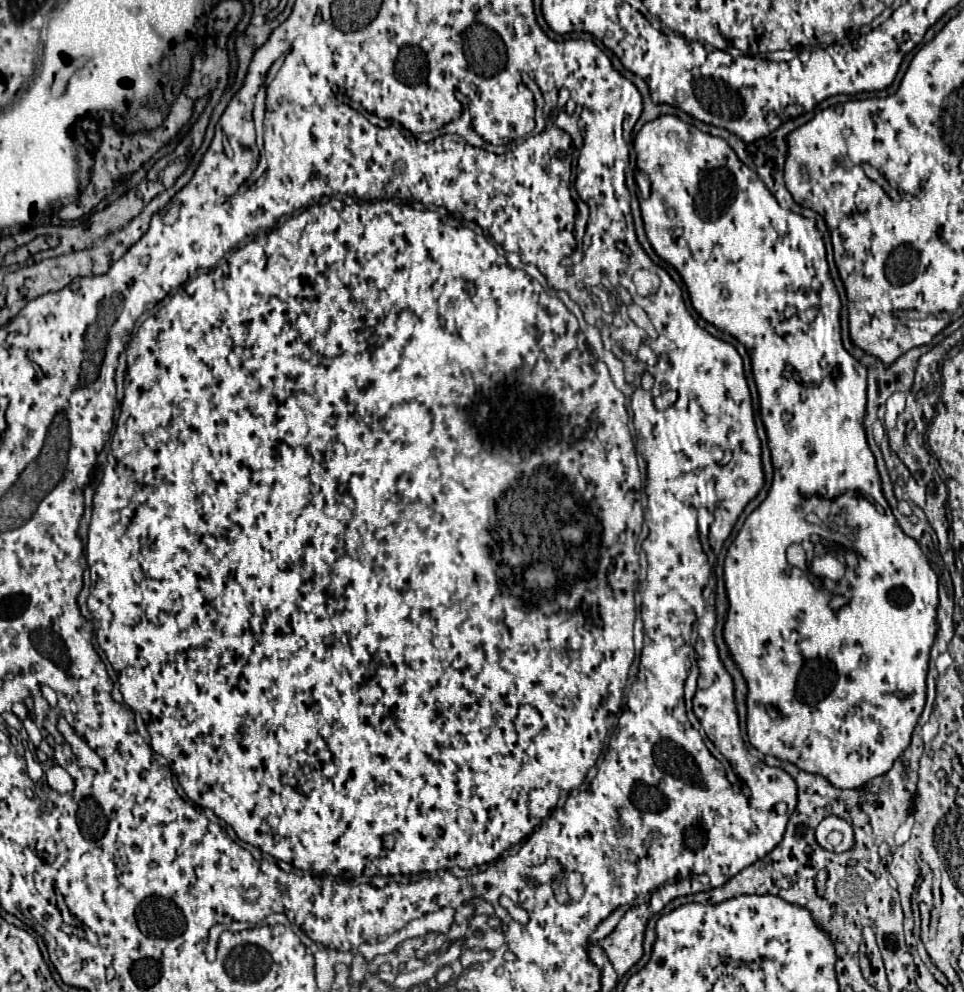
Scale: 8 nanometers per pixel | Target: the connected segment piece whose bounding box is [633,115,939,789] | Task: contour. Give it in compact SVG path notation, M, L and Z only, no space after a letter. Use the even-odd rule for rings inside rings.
M661 115L661 117L645 123L641 127L641 131L637 133L633 147L637 153L637 167L643 169L651 179L651 197L641 199L641 215L643 215L647 239L649 239L651 247L655 249L655 253L679 271L679 275L683 277L683 283L687 285L687 291L689 291L689 297L691 297L695 311L705 321L713 323L721 331L729 331L739 343L745 345L745 349L751 357L751 365L753 365L753 377L755 377L755 385L759 391L761 419L763 419L763 425L767 431L767 439L769 439L767 445L769 445L773 469L775 469L773 483L771 483L771 489L769 489L765 501L747 517L747 521L743 523L739 535L731 543L727 557L725 557L725 587L727 587L727 597L729 597L729 615L725 621L723 635L725 635L727 647L729 647L729 651L731 651L731 655L733 655L737 667L741 669L741 673L747 681L747 687L749 687L749 693L747 693L749 743L763 755L773 755L777 759L783 759L783 761L797 765L803 771L823 775L827 781L831 781L839 789L859 789L869 779L883 775L891 769L895 759L909 747L911 733L913 733L913 729L921 717L921 711L925 705L925 677L927 677L927 665L929 665L929 651L931 651L931 645L933 645L933 639L937 633L937 619L935 617L937 617L937 605L939 605L939 595L937 595L939 581L937 581L937 573L931 569L921 547L917 545L915 539L907 537L901 531L897 519L893 517L893 513L891 513L885 497L883 497L879 471L875 467L875 457L867 445L865 429L863 429L865 403L867 403L867 371L857 359L849 357L849 353L843 349L840 328L841 299L839 299L835 283L831 281L831 275L829 275L823 233L817 229L815 219L807 219L803 215L797 215L793 211L783 209L777 203L777 199L769 193L769 189L763 185L763 181L757 177L757 173L739 161L739 157L733 153L733 149L727 145L727 141L723 141L721 137L713 137L709 133L701 133L699 129L691 127L689 123L681 121L675 115ZM677 231L681 231L679 237L675 235ZM809 309L817 309L817 315L811 323L805 323L801 319L801 313L805 313ZM869 497L885 507L885 515L877 513L877 509L869 501ZM807 513L817 513L819 519L831 519L831 525L841 525L841 527L829 527L829 531L835 529L837 531L837 533L833 533L833 537L837 537L835 541L841 541L839 543L841 547L851 549L859 555L859 567L849 569L845 573L843 581L839 581L839 585L837 585L837 595L845 595L849 599L849 603L845 603L839 609L829 607L831 597L825 595L825 591L817 583L813 583L813 579L811 579L813 575L809 571L803 573L801 569L791 567L785 559L785 551L791 543L801 543L805 547L807 561L811 561L815 555L813 535L819 535L821 531L819 531L819 527L805 521Z

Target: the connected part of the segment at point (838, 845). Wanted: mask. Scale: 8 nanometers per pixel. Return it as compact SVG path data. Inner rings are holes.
M829 815L829 817L825 817L817 825L815 839L817 839L817 843L825 851L835 851L835 853L851 849L853 843L855 843L855 839L853 839L853 827L845 819L841 819L837 815Z

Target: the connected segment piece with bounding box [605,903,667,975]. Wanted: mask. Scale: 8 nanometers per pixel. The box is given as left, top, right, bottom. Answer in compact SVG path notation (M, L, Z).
M641 903L631 907L613 933L605 939L605 955L617 975L625 975L643 957L643 939L647 921L667 903Z

